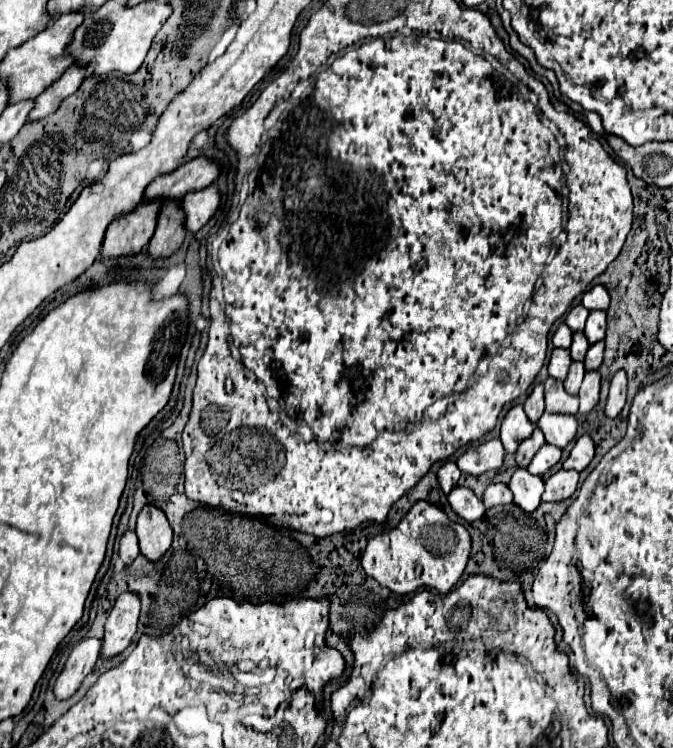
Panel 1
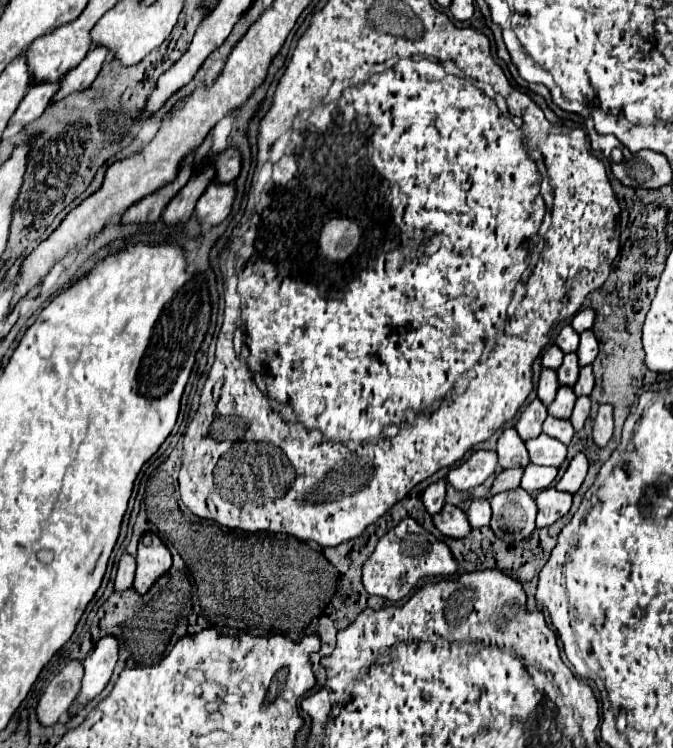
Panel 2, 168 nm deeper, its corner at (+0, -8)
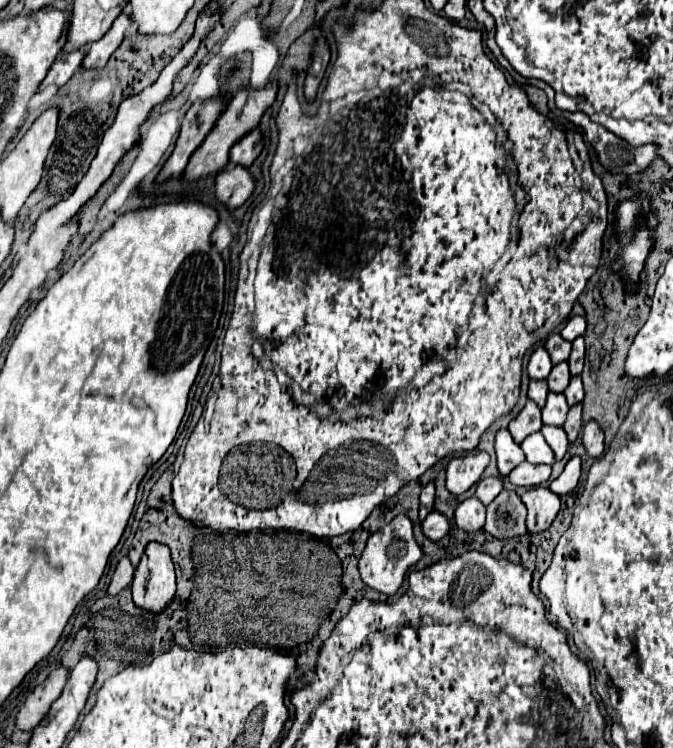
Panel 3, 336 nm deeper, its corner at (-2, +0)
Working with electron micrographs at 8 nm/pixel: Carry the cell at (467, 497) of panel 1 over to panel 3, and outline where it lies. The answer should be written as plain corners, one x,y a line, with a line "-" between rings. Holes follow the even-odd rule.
432,511
424,521
422,521
422,529
424,533
432,539
432,541
440,541
450,529
454,527
454,521
448,519
444,513
440,511

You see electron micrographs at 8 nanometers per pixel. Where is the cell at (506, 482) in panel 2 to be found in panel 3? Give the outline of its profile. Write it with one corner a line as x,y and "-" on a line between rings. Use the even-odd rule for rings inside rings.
486,477
486,479
482,479
482,481
478,483
474,495
476,495
484,505
488,505
502,489
504,489
502,477

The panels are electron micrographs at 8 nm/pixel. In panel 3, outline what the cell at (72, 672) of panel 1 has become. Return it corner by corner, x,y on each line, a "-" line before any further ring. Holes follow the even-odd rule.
66,667
54,669
48,675
48,679
42,685
38,685
30,693
26,703
22,705
22,709
18,713
18,719
16,719
16,727
24,729
24,731
30,731
30,729
38,727
38,723
48,715
50,705
62,695
68,677
70,677
70,669
66,669

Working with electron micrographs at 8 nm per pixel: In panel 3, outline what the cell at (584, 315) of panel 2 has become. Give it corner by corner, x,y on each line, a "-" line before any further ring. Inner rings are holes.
574,315
568,319
568,323
564,325
564,329
560,331
564,339
568,341
574,341
578,335
584,335
586,333
586,319
580,317
580,315

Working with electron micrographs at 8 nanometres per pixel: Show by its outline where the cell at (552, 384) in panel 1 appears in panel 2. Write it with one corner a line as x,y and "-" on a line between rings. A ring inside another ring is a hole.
548,417
544,421
544,429
542,433
554,437
554,439
560,439
564,445
570,445
572,437
574,437
574,429
572,429
572,423
568,419
554,419
554,417

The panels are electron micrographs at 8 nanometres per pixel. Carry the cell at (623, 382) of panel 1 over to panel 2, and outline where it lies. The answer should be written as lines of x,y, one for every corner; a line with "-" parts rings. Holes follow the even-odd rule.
600,405
598,415
594,419
594,425
592,425
592,439
594,439
594,445
598,449
604,449
606,447
606,443
612,437
612,429
614,429
612,407
610,405

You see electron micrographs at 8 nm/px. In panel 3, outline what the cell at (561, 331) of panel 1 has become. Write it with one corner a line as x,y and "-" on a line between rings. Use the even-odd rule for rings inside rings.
540,345
528,361
528,375
530,379
546,379
550,375
550,369
552,369
550,353
546,351
544,345

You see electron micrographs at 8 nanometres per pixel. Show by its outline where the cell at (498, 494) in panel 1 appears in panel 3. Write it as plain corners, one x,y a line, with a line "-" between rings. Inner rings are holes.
470,497
470,499
462,501
458,505
458,509
454,511
456,527
466,531
466,533
482,529
484,527
484,519
486,519
486,507
476,497

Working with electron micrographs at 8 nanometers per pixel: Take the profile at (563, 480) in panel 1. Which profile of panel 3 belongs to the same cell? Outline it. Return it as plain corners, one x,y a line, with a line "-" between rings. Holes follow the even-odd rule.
532,487
522,495
522,501
528,507
528,521
526,527
530,533
544,531
550,527
554,517
560,511
560,495
554,495
548,487

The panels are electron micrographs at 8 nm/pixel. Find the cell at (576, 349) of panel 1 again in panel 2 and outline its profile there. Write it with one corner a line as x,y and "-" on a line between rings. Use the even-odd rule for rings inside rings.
568,353
564,355
564,363
560,365
560,369
556,371
558,375
558,385
560,387
572,387
576,381
578,381
578,359
576,359
576,353

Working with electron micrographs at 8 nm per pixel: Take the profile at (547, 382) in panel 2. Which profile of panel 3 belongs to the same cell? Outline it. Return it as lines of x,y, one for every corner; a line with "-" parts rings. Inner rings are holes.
546,379
530,381
528,397
530,397
532,401
536,401
540,407
544,407
544,403
546,403
546,397
548,397
548,383
546,383

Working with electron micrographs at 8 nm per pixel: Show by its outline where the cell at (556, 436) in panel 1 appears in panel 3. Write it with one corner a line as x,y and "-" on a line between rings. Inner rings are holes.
540,431
528,435
520,443
520,447
526,453
526,461
530,461
530,463
548,463
548,465
554,463
554,451
546,443
546,439
544,439
544,435

